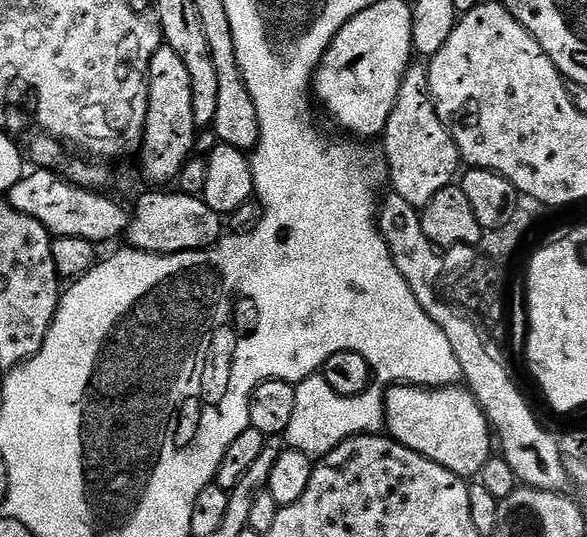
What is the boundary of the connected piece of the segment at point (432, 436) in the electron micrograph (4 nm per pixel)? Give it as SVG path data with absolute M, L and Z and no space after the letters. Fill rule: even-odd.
M397 383L385 392L382 421L388 424L386 433L393 441L410 447L410 451L418 451L465 479L475 478L494 453L494 433L488 417L467 387L425 389Z

